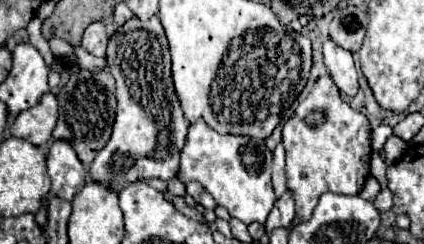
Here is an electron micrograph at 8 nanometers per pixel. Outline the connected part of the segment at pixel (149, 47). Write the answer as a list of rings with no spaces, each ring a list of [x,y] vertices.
[[[133,17],[119,27],[109,39],[107,67],[117,81],[117,117],[111,139],[91,163],[91,181],[121,191],[135,181],[151,177],[173,179],[179,171],[179,155],[187,139],[189,121],[185,121],[175,95],[169,45],[159,17],[149,21]]]

